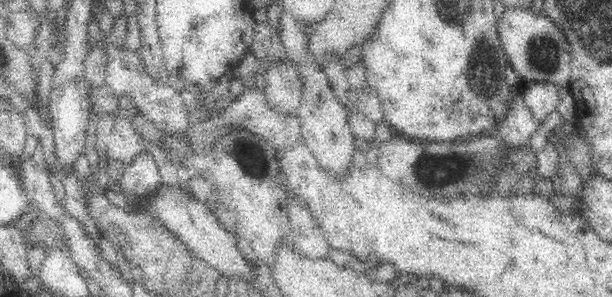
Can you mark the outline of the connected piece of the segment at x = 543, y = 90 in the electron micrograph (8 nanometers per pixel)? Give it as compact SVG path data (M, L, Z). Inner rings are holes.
M534 82L524 91L525 102L542 123L552 111L557 109L559 102L559 87L550 82Z

